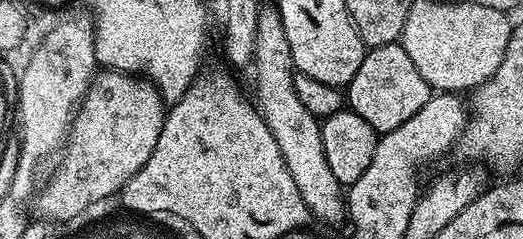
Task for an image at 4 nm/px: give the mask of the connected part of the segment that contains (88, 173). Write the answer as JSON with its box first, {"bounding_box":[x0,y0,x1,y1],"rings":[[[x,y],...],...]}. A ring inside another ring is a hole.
{"bounding_box":[35,71,167,222],"rings":[[[98,71],[81,102],[77,117],[69,128],[67,151],[40,185],[35,197],[36,215],[52,218],[57,222],[73,220],[80,212],[87,211],[92,204],[97,204],[108,196],[116,197],[122,186],[145,165],[147,158],[151,158],[151,150],[155,150],[155,142],[159,142],[159,134],[163,130],[166,111],[167,101],[156,83],[127,72]]]}

